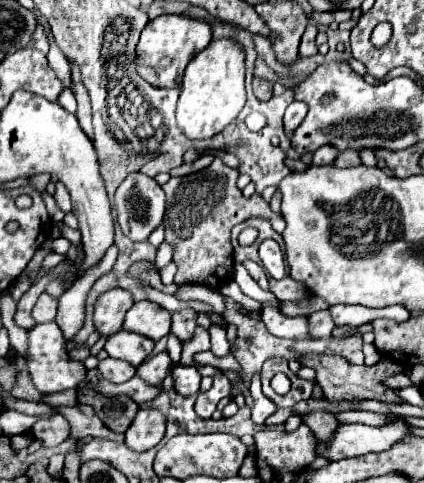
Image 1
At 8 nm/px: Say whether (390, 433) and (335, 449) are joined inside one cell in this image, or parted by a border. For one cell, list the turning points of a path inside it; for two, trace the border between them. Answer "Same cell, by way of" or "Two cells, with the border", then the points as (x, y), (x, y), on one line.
Same cell, by way of (359, 437)

